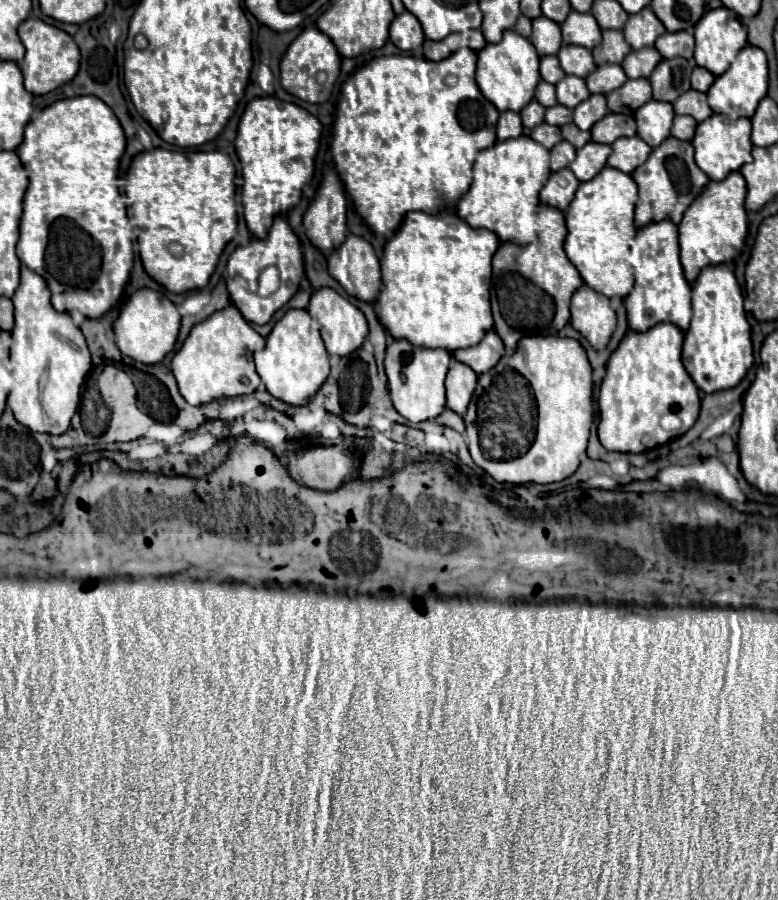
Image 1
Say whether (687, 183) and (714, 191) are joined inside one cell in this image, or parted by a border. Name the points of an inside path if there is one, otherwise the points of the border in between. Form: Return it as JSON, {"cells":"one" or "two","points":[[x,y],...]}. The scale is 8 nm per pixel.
{"cells":"two","points":[[678,225],[683,219],[685,210],[689,208],[697,196],[700,196],[700,193],[703,192],[705,186],[710,181]]}

